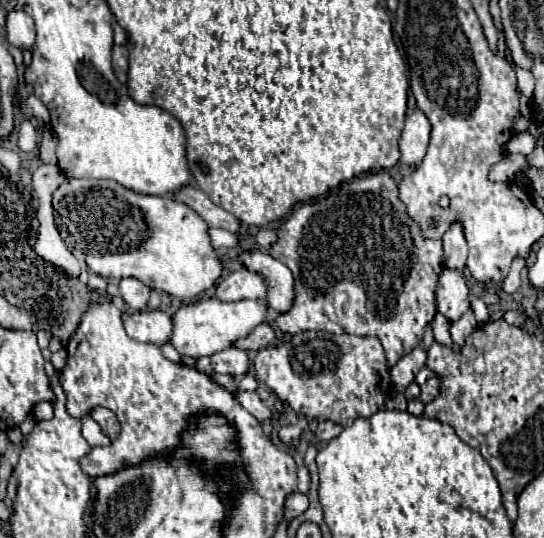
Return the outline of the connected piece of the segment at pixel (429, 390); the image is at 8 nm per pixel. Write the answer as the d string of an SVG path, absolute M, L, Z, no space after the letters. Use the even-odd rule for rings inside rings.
M434 376L434 378L430 378L424 386L422 386L422 394L420 394L420 402L424 402L424 404L428 404L428 402L432 402L436 396L440 394L440 380Z

